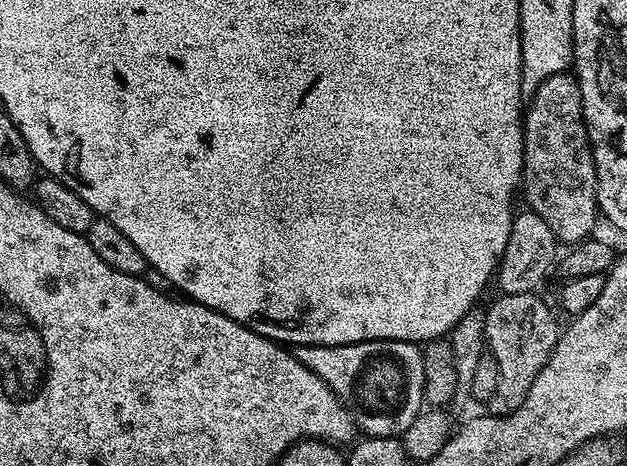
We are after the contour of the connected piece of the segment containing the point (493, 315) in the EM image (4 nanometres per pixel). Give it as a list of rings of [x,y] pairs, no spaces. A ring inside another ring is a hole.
[[[501,294],[486,307],[486,347],[498,361],[498,385],[491,399],[486,403],[487,414],[509,415],[526,401],[534,377],[548,364],[556,342],[560,340],[561,328],[556,327],[552,311],[539,299],[539,294],[506,295]]]

